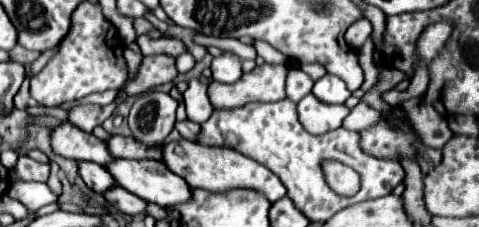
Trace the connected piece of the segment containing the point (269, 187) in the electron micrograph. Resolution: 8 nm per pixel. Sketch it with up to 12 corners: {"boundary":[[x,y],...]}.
{"boundary":[[180,139],[162,147],[172,173],[208,191],[248,187],[272,203],[286,187],[228,147]]}

